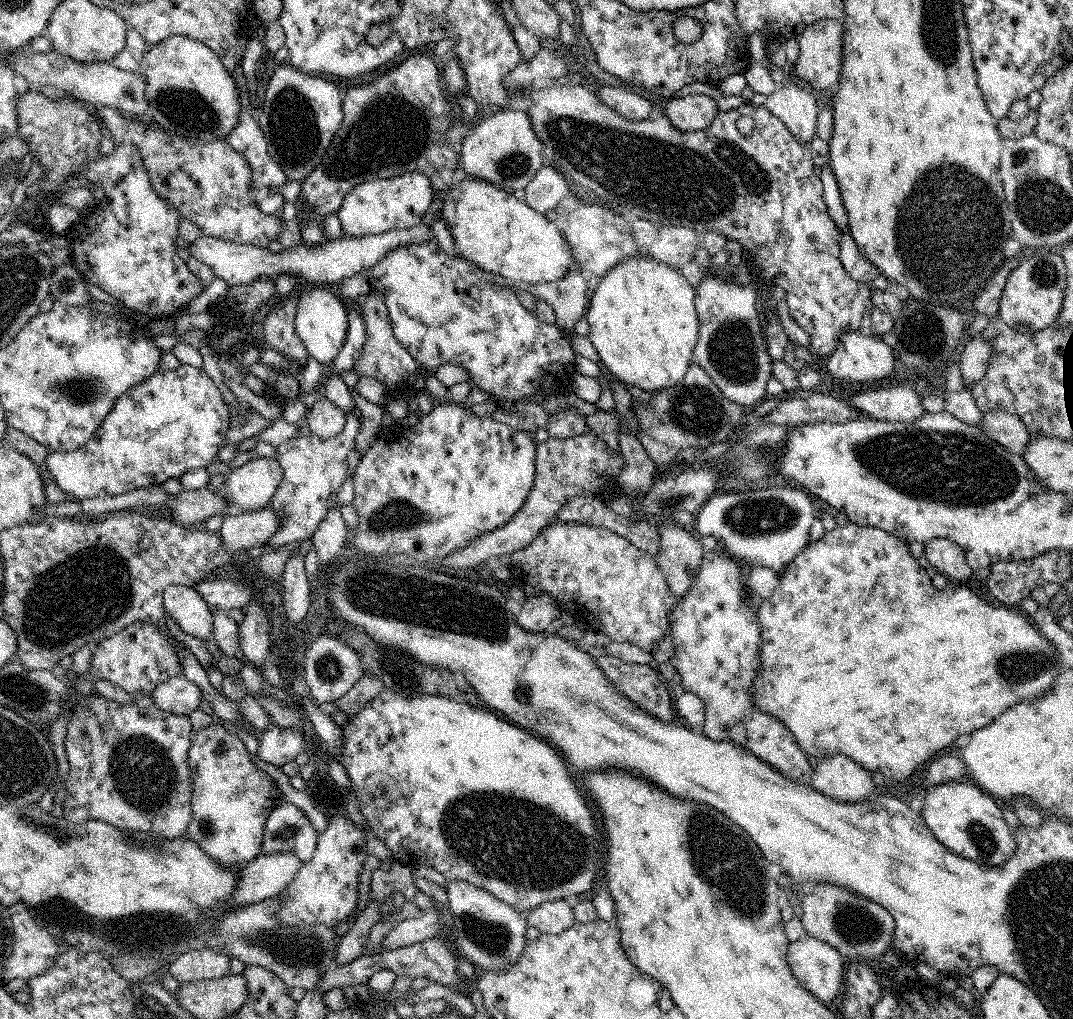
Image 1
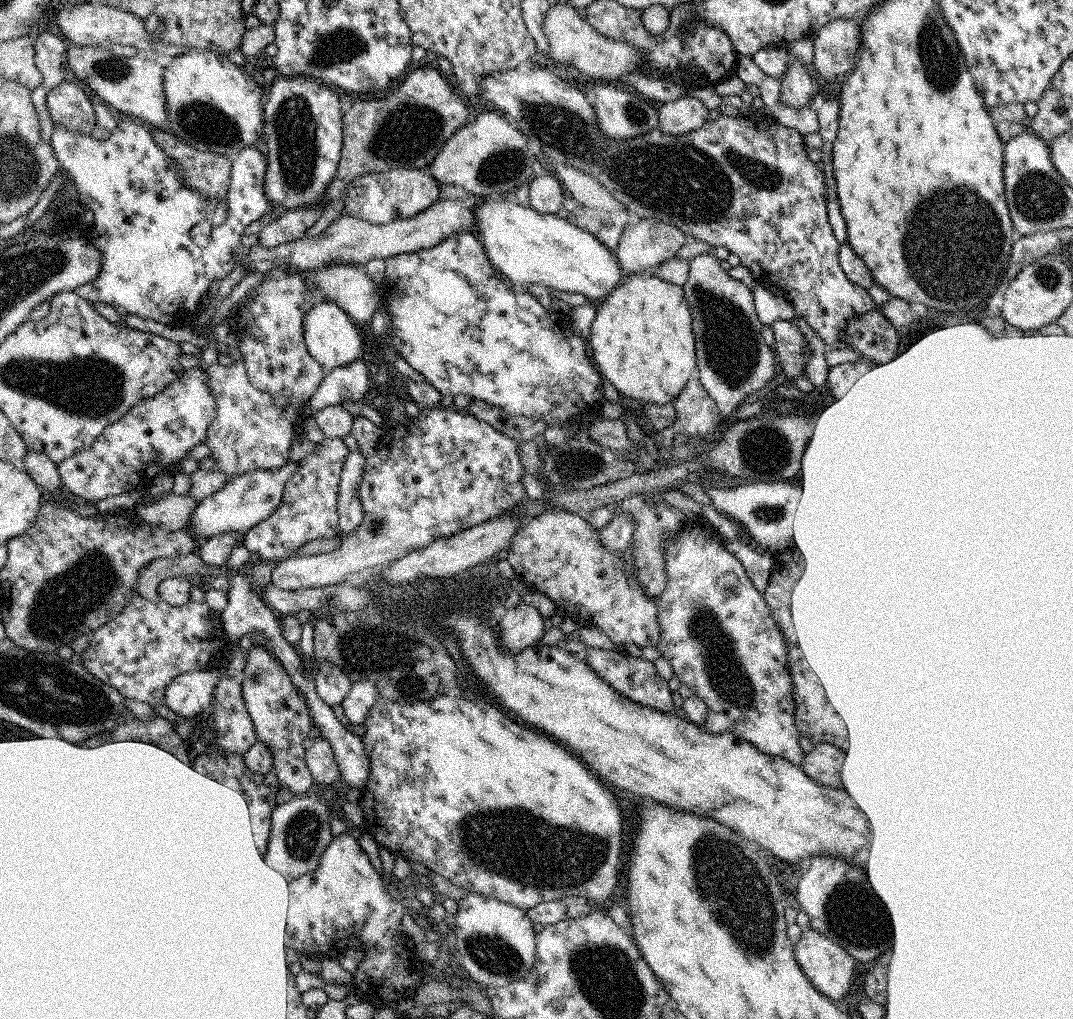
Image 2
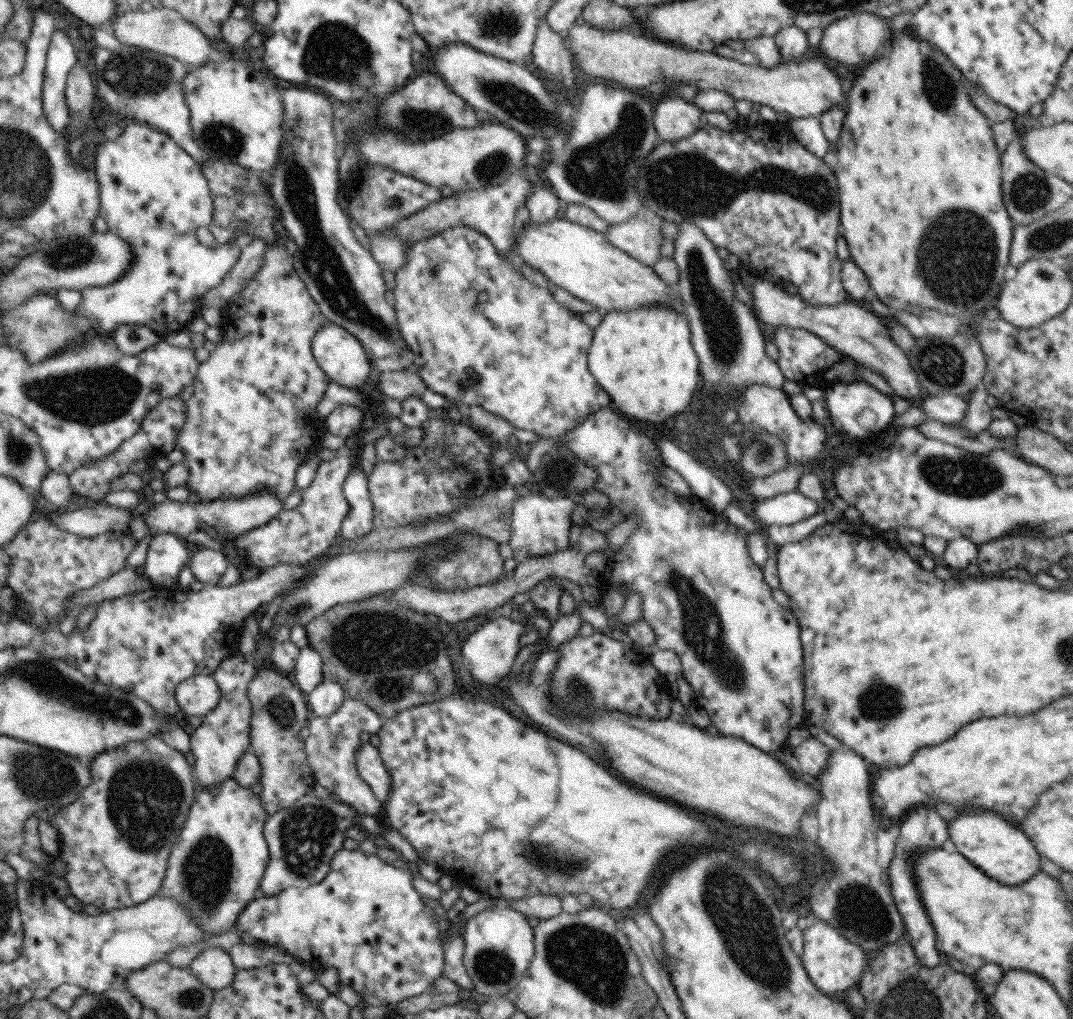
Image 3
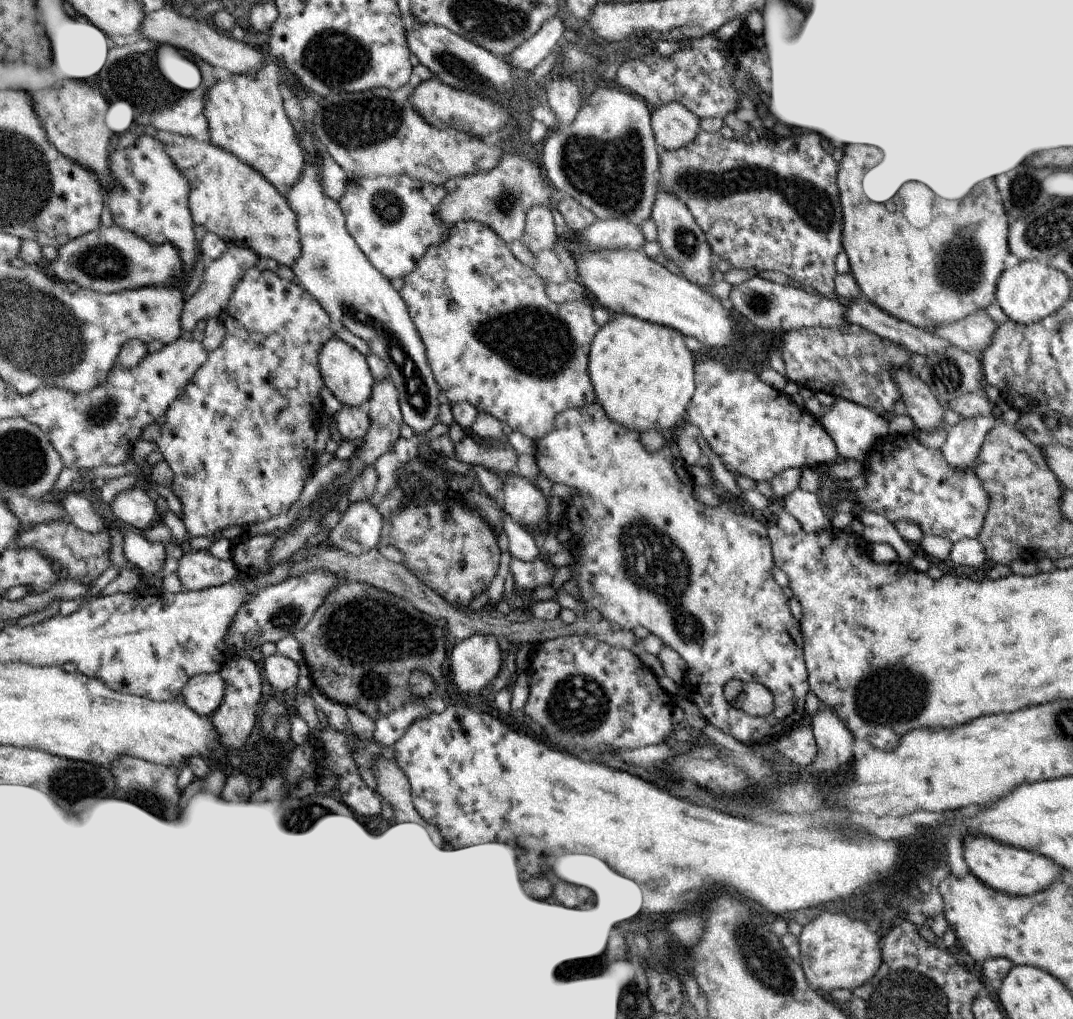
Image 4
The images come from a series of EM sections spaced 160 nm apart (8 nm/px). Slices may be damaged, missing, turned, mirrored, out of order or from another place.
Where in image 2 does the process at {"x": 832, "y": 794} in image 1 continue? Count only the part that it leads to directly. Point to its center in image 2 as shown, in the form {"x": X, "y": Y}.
{"x": 827, "y": 765}

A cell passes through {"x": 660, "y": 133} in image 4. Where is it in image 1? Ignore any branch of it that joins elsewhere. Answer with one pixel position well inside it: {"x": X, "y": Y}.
{"x": 697, "y": 112}

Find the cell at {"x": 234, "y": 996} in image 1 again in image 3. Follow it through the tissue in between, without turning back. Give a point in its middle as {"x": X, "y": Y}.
{"x": 175, "y": 994}

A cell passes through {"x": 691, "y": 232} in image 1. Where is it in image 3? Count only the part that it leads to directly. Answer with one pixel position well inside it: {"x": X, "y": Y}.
{"x": 637, "y": 238}

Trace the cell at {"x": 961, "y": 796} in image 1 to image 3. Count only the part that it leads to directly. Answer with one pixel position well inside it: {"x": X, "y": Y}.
{"x": 1003, "y": 851}

